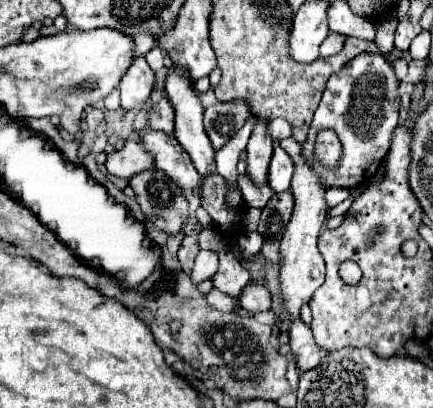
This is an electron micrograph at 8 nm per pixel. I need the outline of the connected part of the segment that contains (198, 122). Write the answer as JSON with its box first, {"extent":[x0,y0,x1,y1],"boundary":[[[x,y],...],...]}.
{"extent":[166,69,216,179],"boundary":[[[174,69],[172,75],[168,75],[166,79],[166,91],[168,91],[168,97],[170,97],[170,103],[174,103],[174,111],[176,111],[176,133],[174,137],[178,139],[178,143],[182,145],[182,149],[190,155],[196,171],[206,179],[210,177],[212,173],[216,173],[216,151],[204,131],[204,125],[202,125],[202,105],[200,105],[200,99],[194,95],[194,89],[192,89],[192,81],[186,77],[186,71],[184,69]]]}

